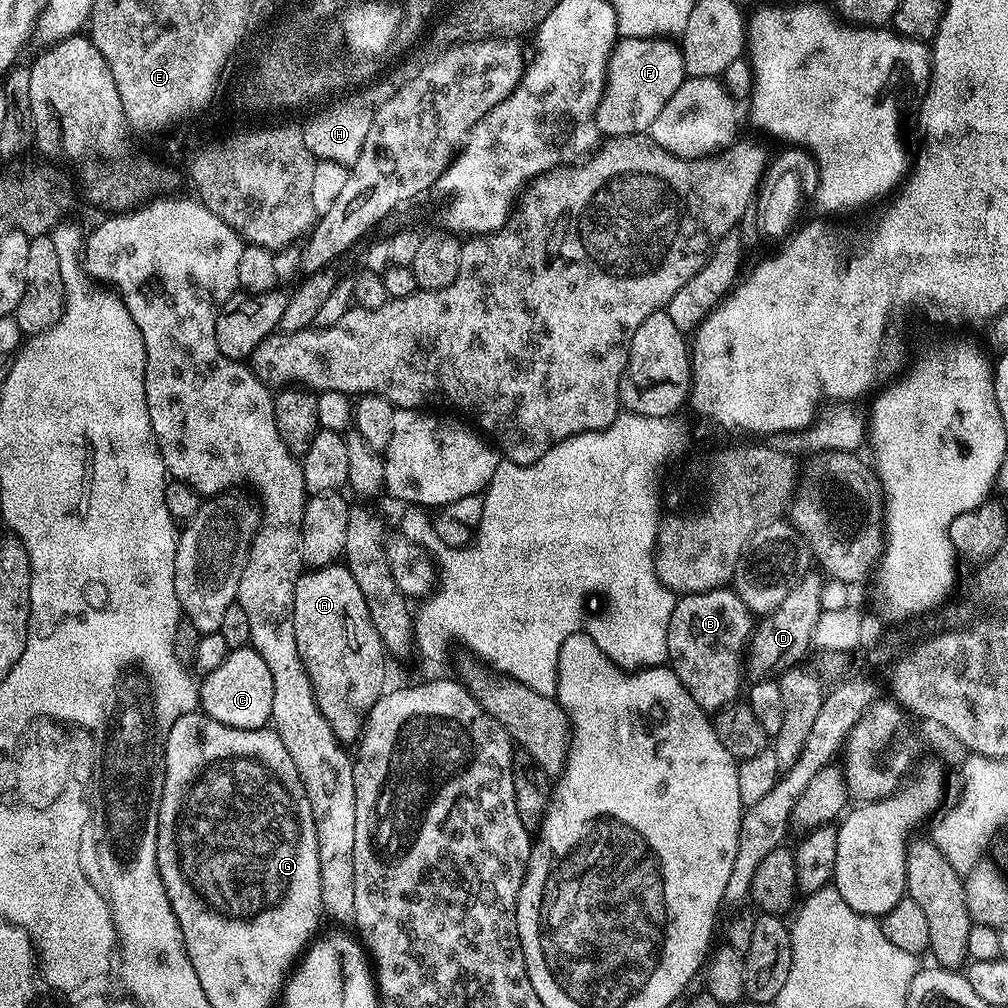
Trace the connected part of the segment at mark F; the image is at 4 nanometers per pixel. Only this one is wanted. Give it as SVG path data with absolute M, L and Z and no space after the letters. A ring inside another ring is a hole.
M668 38L617 39L608 60L608 78L604 97L596 110L596 125L605 137L635 136L651 129L654 118L658 118L662 106L686 79L683 68L681 45Z

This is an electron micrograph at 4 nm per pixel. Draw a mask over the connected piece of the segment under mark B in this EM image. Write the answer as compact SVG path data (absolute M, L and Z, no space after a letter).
M731 587L681 595L677 599L674 614L670 614L667 663L703 712L715 714L739 697L736 695L740 692L744 658L753 627L753 613Z

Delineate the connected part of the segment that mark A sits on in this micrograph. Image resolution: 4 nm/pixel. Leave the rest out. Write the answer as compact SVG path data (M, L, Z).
M335 563L326 568L313 568L297 579L294 586L294 638L298 642L302 666L306 666L306 674L314 690L318 710L324 715L326 722L330 724L330 730L341 744L355 745L364 731L368 711L386 691L386 653L384 643L378 638L378 630L374 630L370 610L366 610L366 598L362 598L362 590L358 590L358 582L354 582L354 574L350 574L347 566Z

